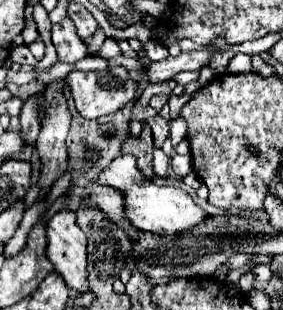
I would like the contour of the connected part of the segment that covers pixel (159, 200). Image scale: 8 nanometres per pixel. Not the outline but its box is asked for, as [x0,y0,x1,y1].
[98,155,208,235]

